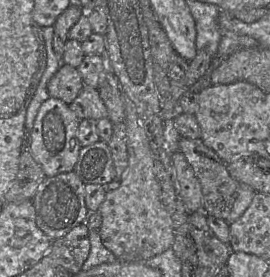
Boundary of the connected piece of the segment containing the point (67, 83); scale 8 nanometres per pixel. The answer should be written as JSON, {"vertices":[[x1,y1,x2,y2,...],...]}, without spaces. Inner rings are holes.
{"vertices":[[64,62,48,83,50,97,58,98,68,105,76,99,83,87,79,70]]}

